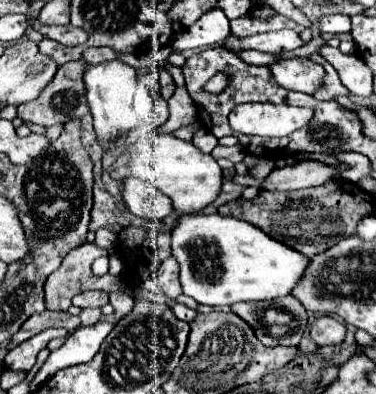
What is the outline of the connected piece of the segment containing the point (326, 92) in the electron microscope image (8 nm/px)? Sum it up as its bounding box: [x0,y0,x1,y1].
[311,56,349,100]

